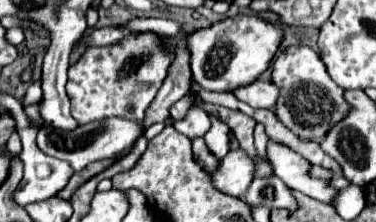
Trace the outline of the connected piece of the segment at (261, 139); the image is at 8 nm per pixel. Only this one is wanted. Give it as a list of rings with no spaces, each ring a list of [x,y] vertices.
[[[257,123],[254,129],[254,145],[259,153],[259,157],[266,157],[266,145],[268,136],[265,133],[263,123]]]

